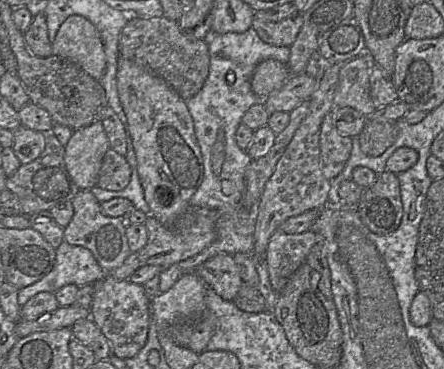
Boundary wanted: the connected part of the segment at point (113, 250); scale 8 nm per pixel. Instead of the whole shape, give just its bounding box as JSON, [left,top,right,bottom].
[63,190,132,272]

